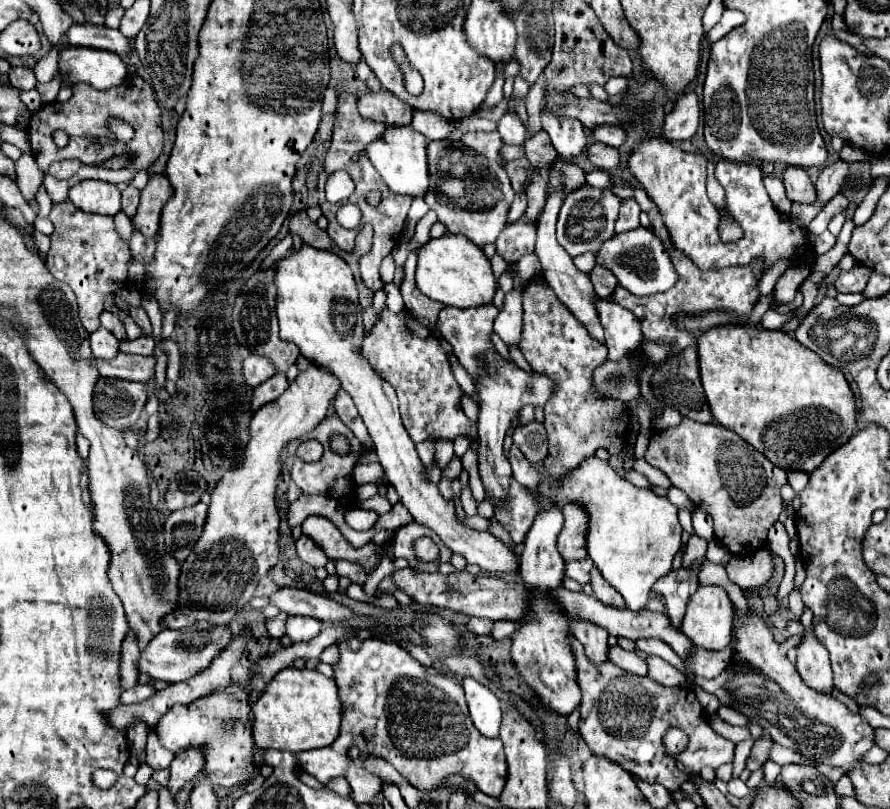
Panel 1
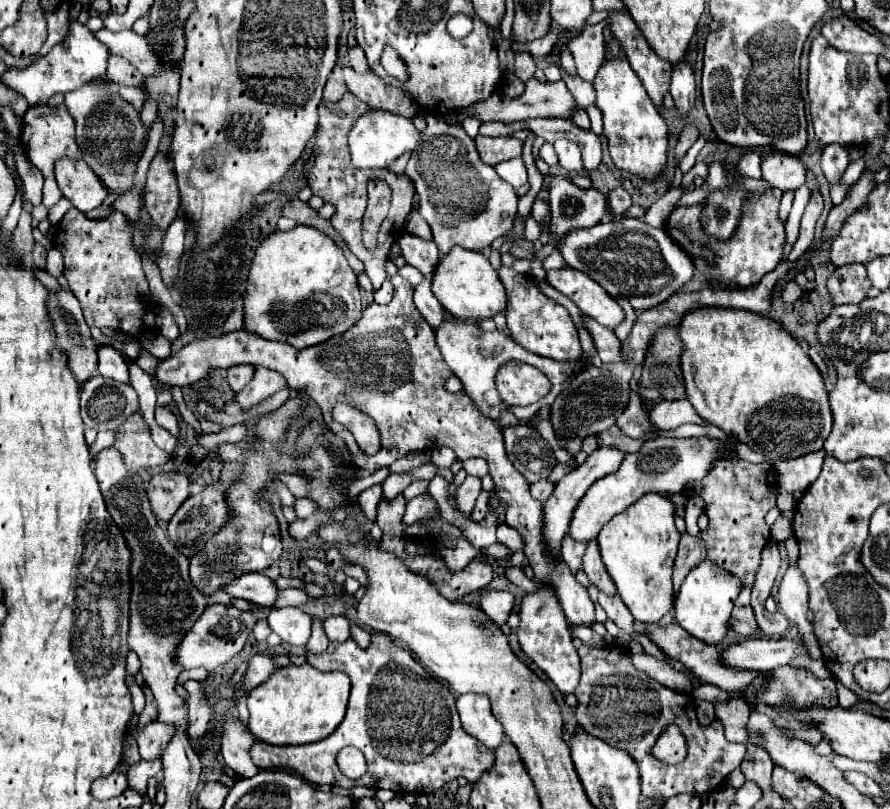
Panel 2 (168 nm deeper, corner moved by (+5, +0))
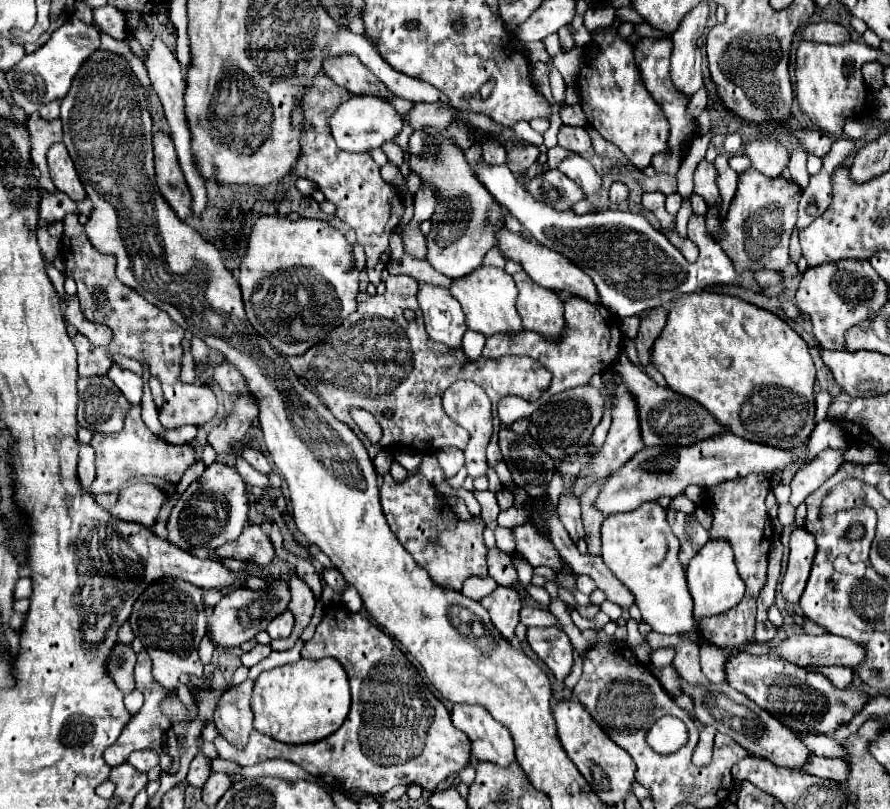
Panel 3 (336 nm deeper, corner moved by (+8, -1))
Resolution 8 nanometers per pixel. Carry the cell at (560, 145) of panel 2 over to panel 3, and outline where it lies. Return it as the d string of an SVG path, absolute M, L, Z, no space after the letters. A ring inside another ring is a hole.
M571 154L559 164L559 170L567 174L583 192L583 198L597 194L601 190L601 176L595 172L595 168L579 154Z

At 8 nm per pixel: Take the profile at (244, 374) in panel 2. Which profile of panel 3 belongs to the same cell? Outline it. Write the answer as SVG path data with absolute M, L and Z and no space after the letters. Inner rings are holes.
M227 362L219 364L213 368L213 378L215 382L219 384L219 388L227 394L233 394L233 396L239 396L245 392L245 380L243 376L239 374L239 370Z

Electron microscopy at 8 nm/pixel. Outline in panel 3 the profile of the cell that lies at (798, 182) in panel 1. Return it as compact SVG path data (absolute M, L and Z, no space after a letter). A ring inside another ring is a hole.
M759 138L749 140L745 144L745 156L751 160L751 166L765 176L781 176L781 172L787 168L789 152L787 148L775 140L775 138Z

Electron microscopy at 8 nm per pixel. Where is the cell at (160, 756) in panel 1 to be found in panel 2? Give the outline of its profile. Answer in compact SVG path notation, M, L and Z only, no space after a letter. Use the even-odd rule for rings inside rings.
M154 759L154 761L138 761L138 763L134 763L134 765L128 769L128 785L130 785L132 789L144 791L148 779L154 777L154 775L158 775L160 771L162 771L160 759Z

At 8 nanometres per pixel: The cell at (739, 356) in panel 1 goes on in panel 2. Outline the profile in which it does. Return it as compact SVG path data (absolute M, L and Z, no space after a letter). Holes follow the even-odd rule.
M698 309L684 317L678 333L684 341L682 375L688 401L704 421L716 425L728 435L734 435L752 451L760 451L764 457L768 455L770 461L796 459L824 447L824 441L832 431L832 409L822 373L812 363L806 349L802 349L794 337L782 331L778 321L750 311Z

